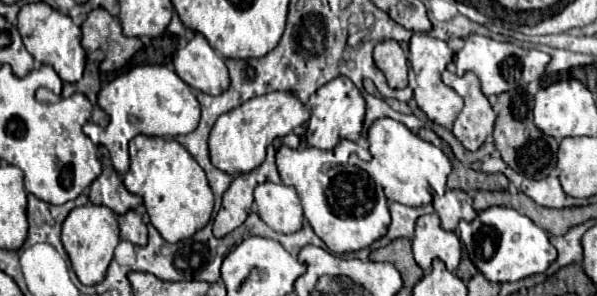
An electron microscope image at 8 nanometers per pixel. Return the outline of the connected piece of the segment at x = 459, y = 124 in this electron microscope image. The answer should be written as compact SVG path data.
M445 70L443 82L465 100L465 108L459 112L459 116L455 120L453 134L459 138L459 142L467 150L473 152L493 132L493 124L495 124L497 116L495 116L489 100L483 96L479 78L473 72L457 76L457 74Z

